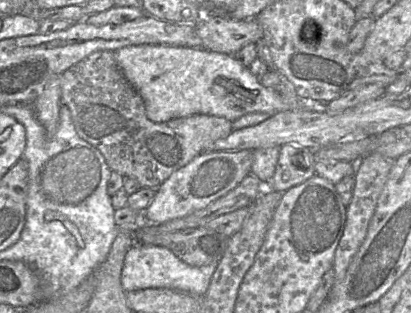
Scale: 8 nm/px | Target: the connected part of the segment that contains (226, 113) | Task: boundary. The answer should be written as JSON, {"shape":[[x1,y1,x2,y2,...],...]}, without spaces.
{"shape":[[134,45,114,52,116,61,124,76,140,94,146,109,147,118,154,123,163,123,175,118,192,115,210,115,229,121,249,113,267,113,270,116,284,111,325,112,328,103,310,98,293,97,285,99,278,92,260,84,247,67,227,55,197,47,167,45]]}

